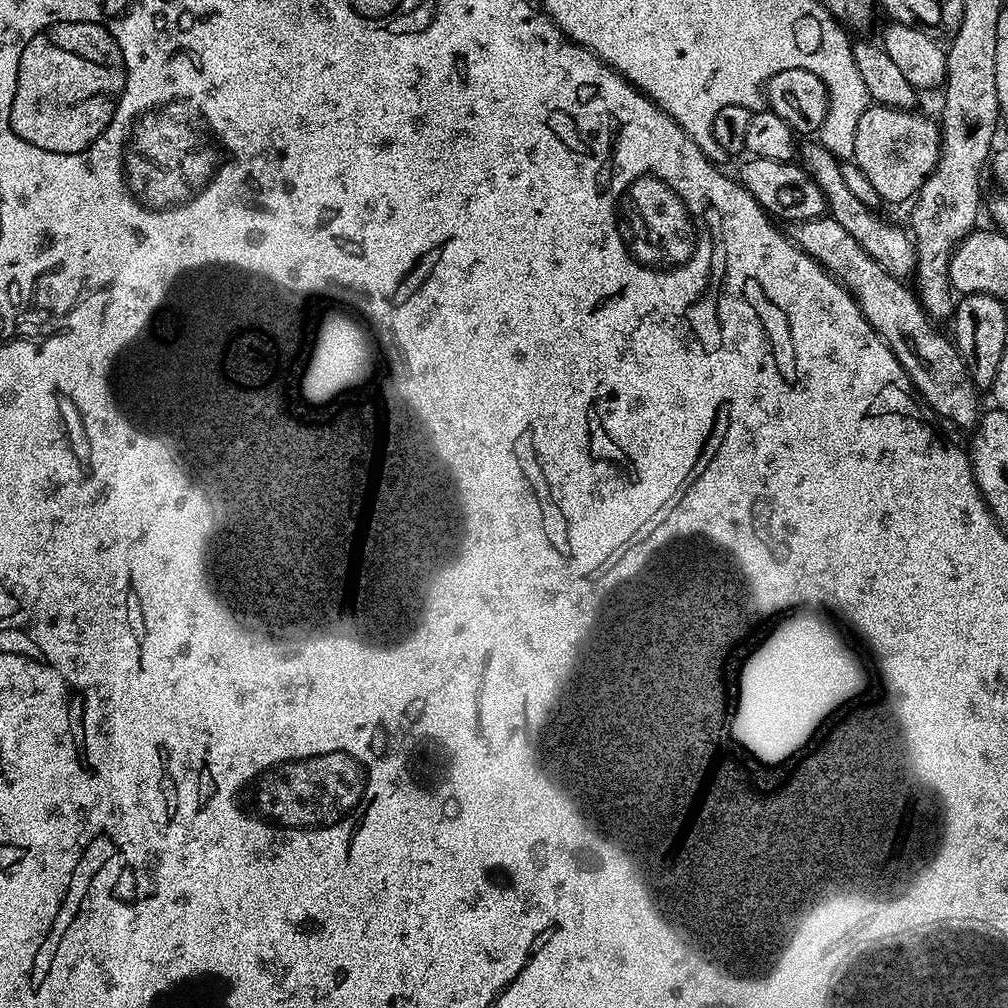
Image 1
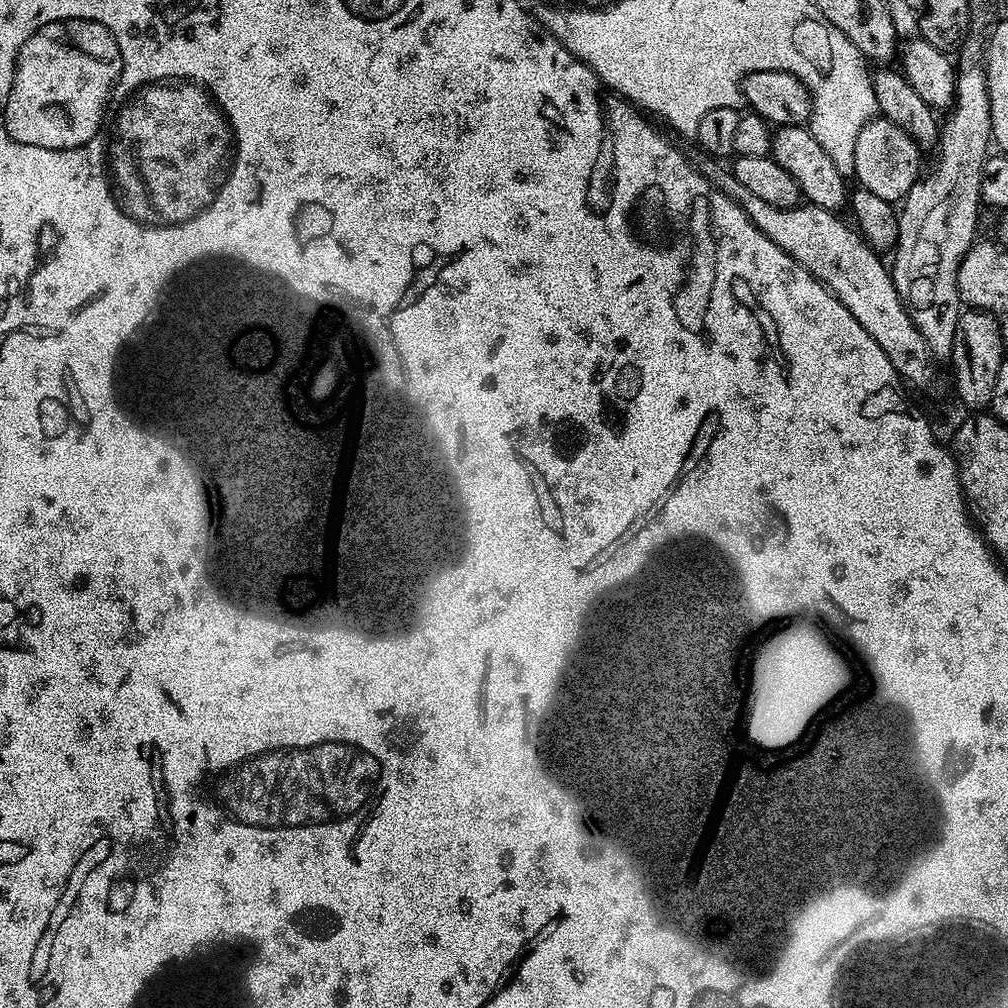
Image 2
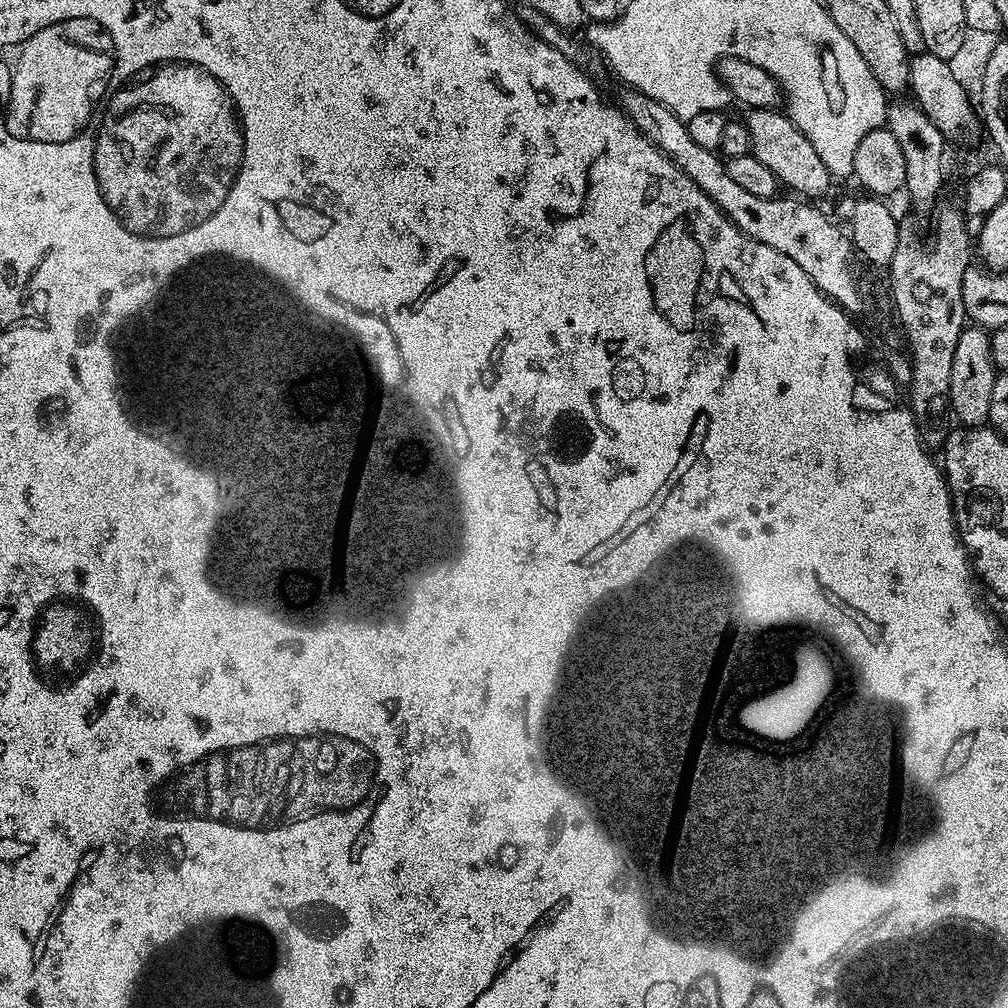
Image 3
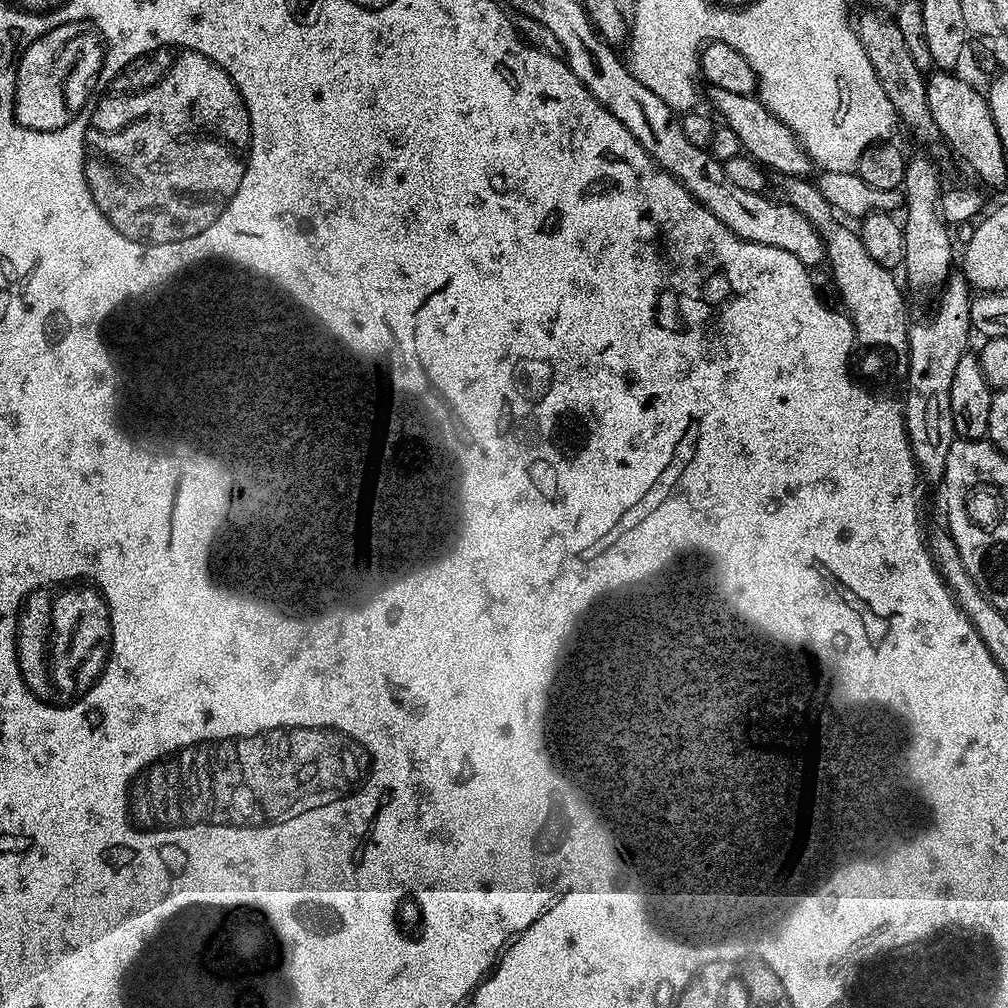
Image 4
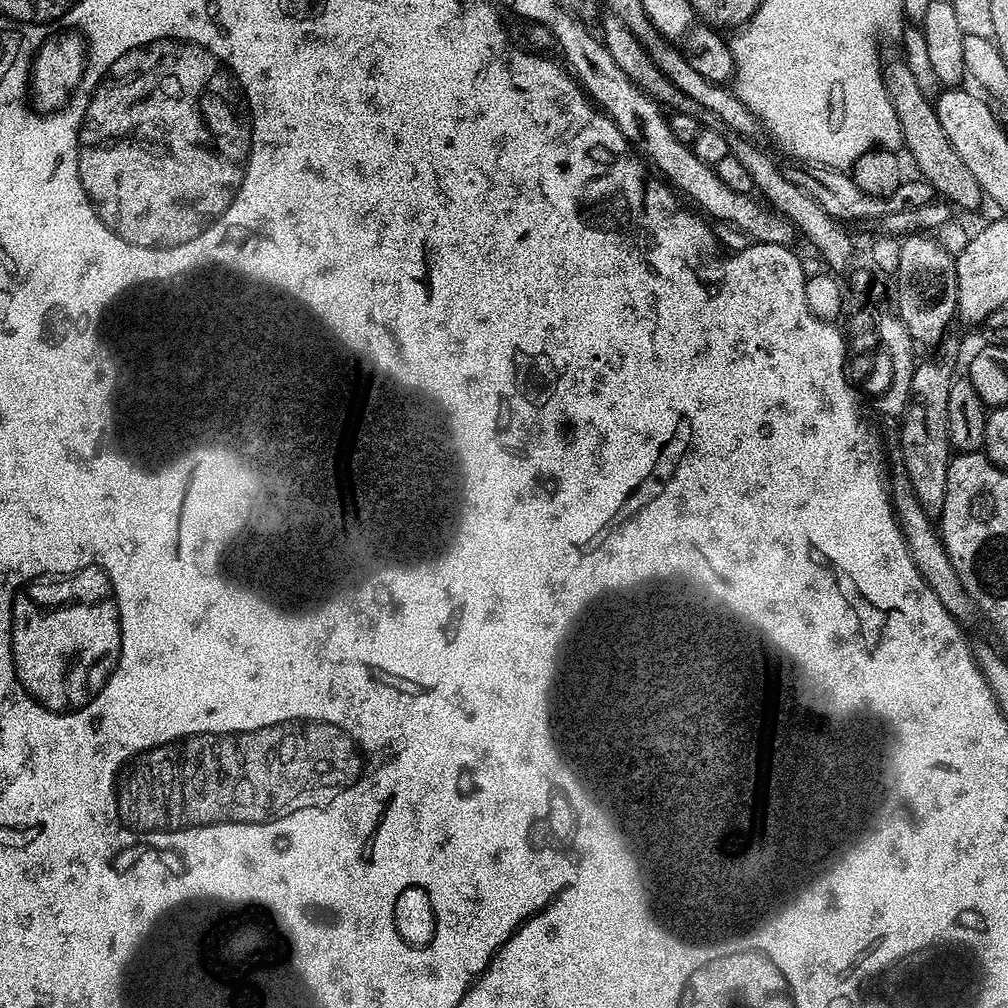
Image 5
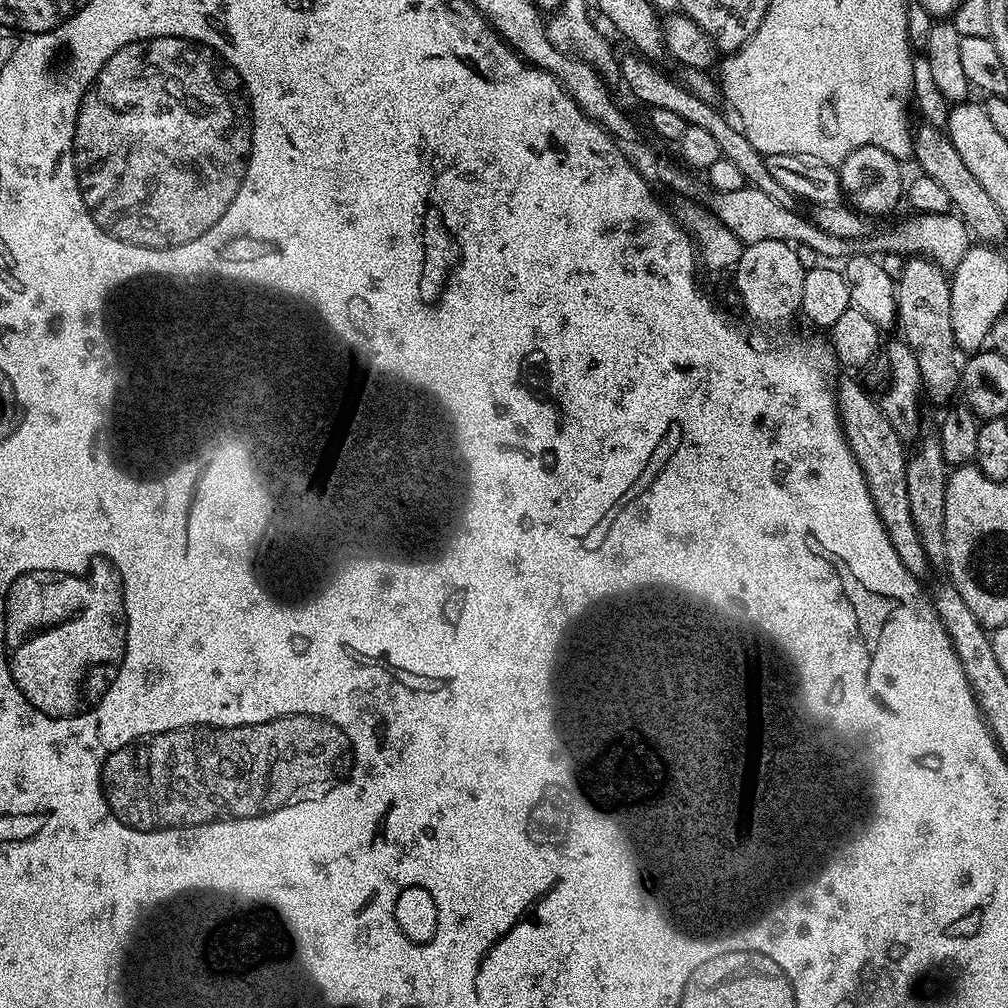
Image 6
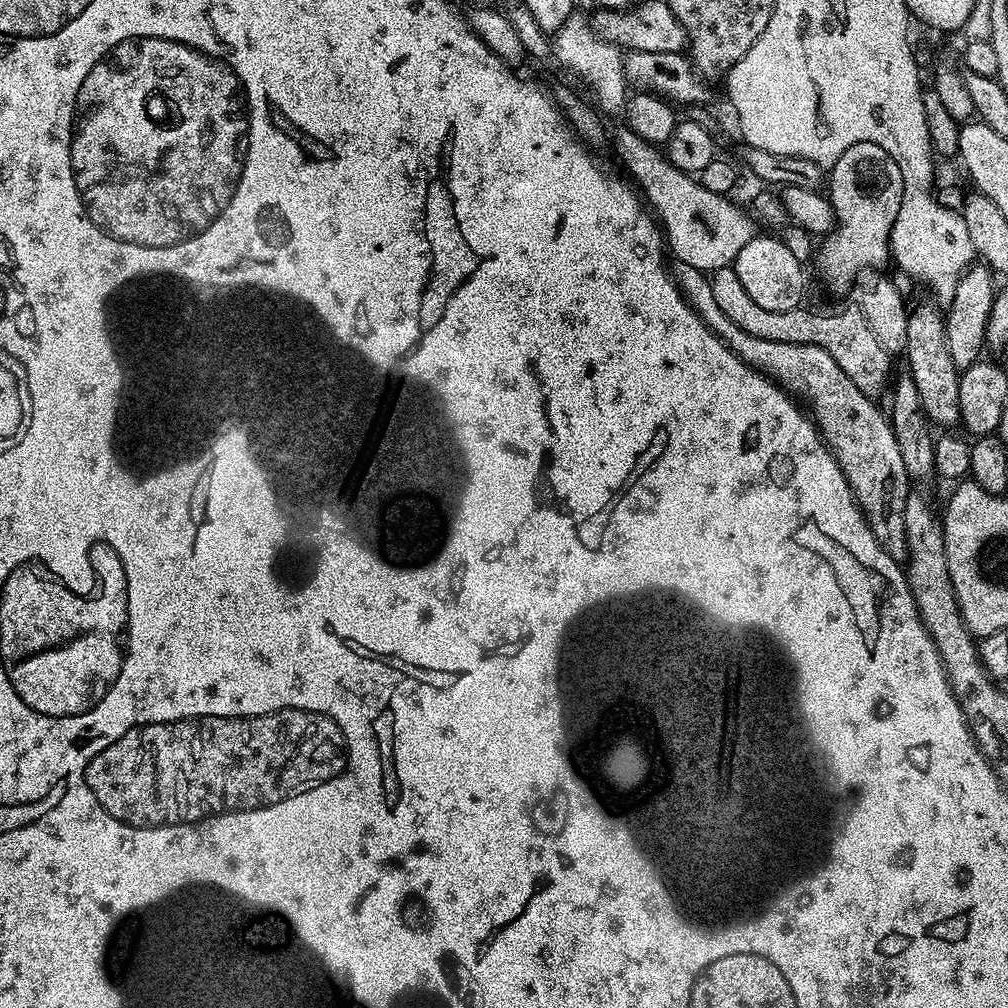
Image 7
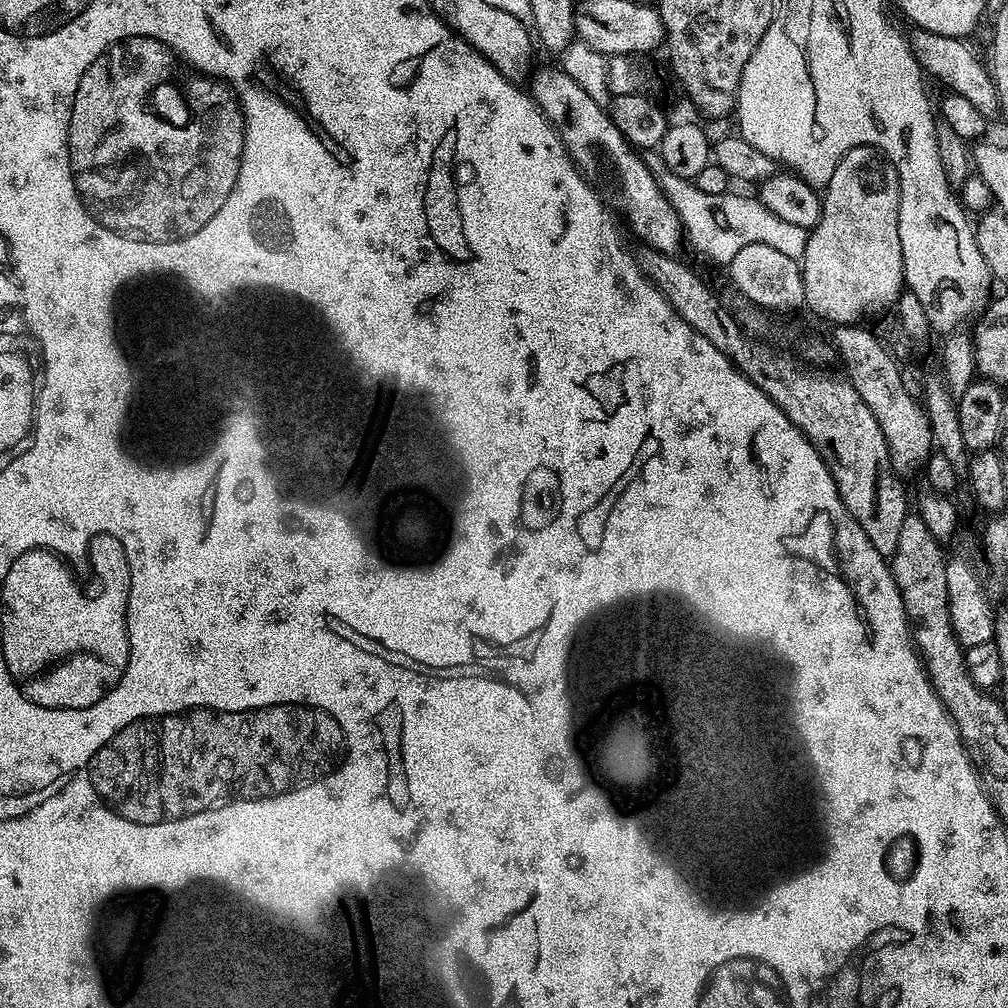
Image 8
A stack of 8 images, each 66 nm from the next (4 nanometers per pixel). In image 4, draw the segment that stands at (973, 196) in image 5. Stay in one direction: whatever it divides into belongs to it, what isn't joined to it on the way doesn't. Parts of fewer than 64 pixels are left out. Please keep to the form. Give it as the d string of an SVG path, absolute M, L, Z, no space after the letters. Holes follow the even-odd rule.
M864 12L855 17L856 36L866 50L866 58L870 58L870 66L874 66L874 74L878 74L878 86L882 86L886 98L890 98L890 106L894 106L899 123L904 124L924 144L932 144L941 139L938 126L934 126L934 118L930 118L930 104L926 102L926 76L914 66L910 58L909 48L891 15L883 16L880 12Z

